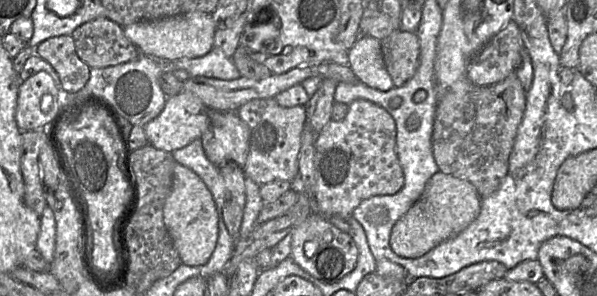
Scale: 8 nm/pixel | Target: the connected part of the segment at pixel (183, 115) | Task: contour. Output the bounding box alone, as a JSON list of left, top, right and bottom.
[143,91,209,153]

